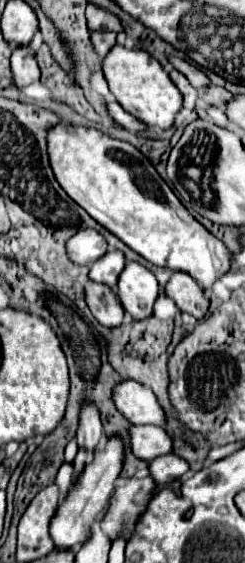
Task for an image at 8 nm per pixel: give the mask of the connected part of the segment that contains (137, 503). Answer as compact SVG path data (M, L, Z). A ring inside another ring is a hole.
M146 476L142 480L132 478L126 482L126 486L116 490L114 502L110 504L110 510L102 520L102 530L108 534L110 540L114 540L122 532L122 522L128 524L126 536L130 538L134 524L138 522L140 514L146 510L146 504L152 498L150 492L154 490L154 486L156 486L154 480Z

